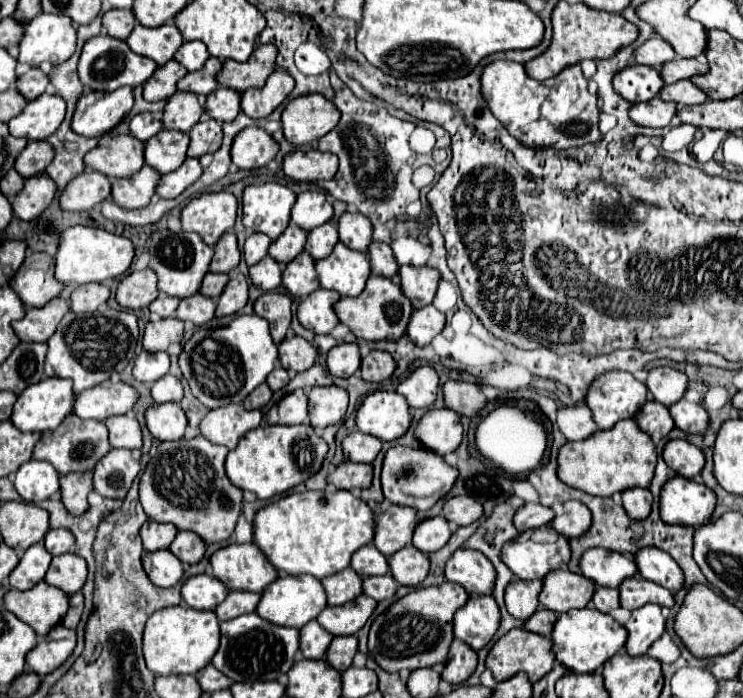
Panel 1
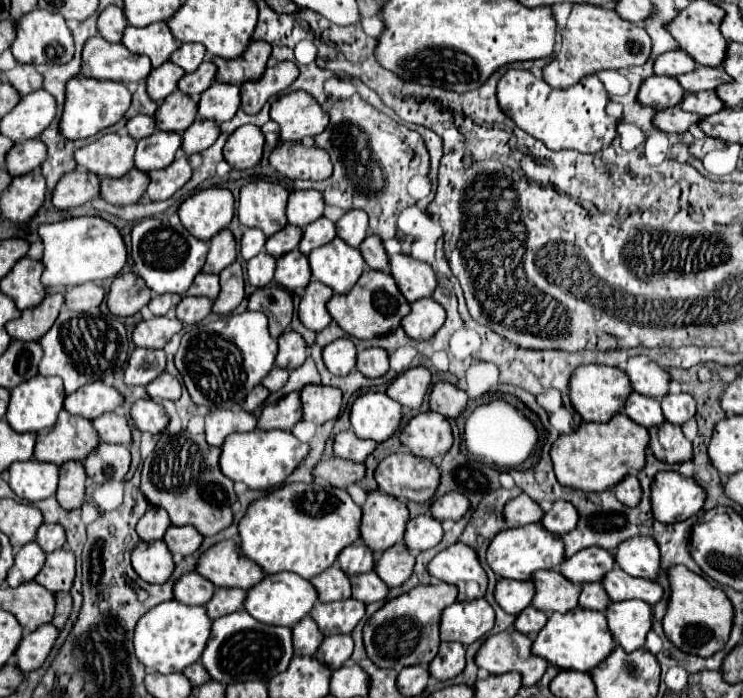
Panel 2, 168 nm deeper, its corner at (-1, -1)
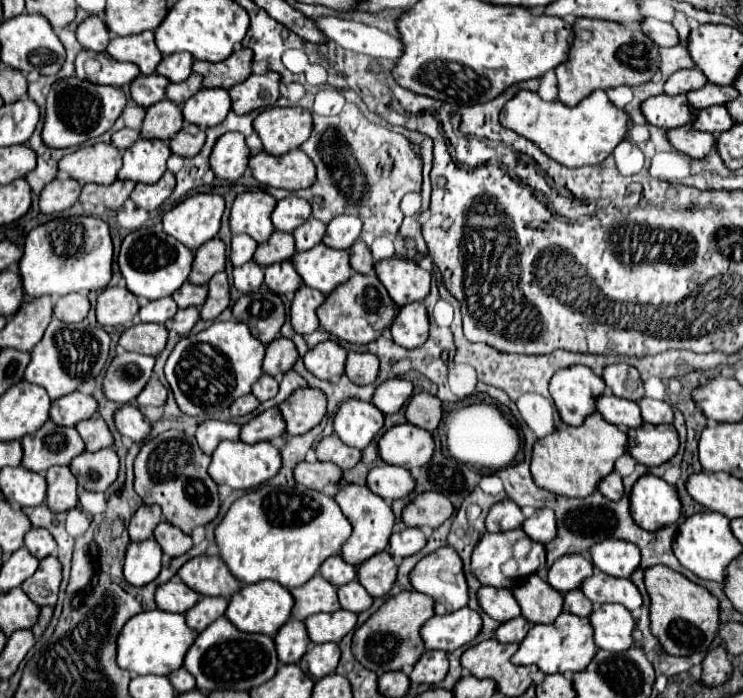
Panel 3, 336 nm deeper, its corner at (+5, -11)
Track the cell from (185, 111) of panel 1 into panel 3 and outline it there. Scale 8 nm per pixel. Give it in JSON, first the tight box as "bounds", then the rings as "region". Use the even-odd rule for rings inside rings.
{"bounds":[141,99,183,141],"region":[[[163,99],[147,109],[141,137],[169,141],[183,127],[181,107],[169,99]]]}

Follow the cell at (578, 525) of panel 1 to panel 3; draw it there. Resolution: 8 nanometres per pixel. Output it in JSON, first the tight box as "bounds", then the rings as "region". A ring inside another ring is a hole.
{"bounds":[523,509,557,543],"region":[[[539,509],[523,523],[523,531],[539,543],[549,543],[557,537],[557,521],[551,509]]]}

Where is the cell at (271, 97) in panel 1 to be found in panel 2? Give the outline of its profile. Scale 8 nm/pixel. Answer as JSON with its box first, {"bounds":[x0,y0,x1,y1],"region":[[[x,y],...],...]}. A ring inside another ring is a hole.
{"bounds":[241,61,299,115],"region":[[[279,61],[267,67],[257,81],[245,81],[241,85],[243,111],[255,115],[275,95],[285,91],[299,77],[299,69],[293,61]]]}

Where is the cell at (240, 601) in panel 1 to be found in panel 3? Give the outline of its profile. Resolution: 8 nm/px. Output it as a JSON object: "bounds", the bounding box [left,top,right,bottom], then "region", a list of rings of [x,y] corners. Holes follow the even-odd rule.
{"bounds":[187,597,229,633],"region":[[[201,597],[199,603],[187,611],[187,625],[201,633],[207,625],[225,615],[227,605],[229,601],[225,597]]]}

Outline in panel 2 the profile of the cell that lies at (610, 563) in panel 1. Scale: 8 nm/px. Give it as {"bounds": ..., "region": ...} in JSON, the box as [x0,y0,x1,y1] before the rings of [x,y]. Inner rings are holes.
{"bounds":[561,547,615,583],"region":[[[587,547],[561,563],[561,575],[573,583],[601,581],[603,573],[611,571],[615,559],[609,551],[599,547]]]}

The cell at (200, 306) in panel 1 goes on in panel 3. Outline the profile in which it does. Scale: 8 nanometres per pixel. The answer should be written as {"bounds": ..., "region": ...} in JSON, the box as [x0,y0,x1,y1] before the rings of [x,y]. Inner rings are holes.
{"bounds":[165,307,199,335],"region":[[[187,307],[187,309],[179,309],[175,313],[175,317],[165,323],[165,327],[177,331],[179,335],[187,335],[197,321],[199,321],[199,309],[197,307]]]}

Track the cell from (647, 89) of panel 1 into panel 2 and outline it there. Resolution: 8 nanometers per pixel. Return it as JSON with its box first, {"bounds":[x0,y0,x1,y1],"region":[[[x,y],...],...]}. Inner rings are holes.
{"bounds":[639,75,685,111],"region":[[[653,75],[647,81],[643,81],[639,89],[639,103],[653,107],[655,111],[663,111],[679,105],[683,95],[685,95],[685,89],[679,85],[675,77],[671,79],[671,77]]]}

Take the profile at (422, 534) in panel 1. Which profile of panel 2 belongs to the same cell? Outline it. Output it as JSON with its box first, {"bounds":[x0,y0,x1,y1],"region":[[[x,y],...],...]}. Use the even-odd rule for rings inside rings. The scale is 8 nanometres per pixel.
{"bounds":[405,515,443,553],"region":[[[419,515],[407,523],[405,529],[405,545],[409,551],[419,553],[435,547],[443,537],[441,523],[431,515]]]}

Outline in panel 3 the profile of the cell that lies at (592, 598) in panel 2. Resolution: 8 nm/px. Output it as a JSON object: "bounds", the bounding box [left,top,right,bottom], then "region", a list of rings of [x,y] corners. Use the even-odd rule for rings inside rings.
{"bounds":[563,589,593,617],"region":[[[575,589],[575,591],[565,593],[563,609],[577,617],[589,617],[589,611],[593,611],[593,603],[585,597],[585,593],[581,589]]]}

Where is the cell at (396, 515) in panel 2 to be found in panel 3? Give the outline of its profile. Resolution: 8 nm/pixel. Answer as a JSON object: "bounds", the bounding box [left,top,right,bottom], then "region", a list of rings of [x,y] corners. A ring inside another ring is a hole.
{"bounds":[335,485,395,567],"region":[[[345,485],[335,495],[335,501],[339,503],[339,507],[345,513],[345,517],[353,523],[353,533],[347,539],[347,543],[341,547],[341,557],[347,563],[357,567],[359,563],[363,563],[369,557],[381,553],[389,545],[389,535],[393,533],[395,515],[391,511],[391,507],[379,495],[371,493],[367,487],[361,487],[361,485]]]}

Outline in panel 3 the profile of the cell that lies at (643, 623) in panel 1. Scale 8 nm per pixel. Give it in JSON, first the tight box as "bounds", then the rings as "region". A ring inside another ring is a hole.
{"bounds":[589,605,635,653],"region":[[[595,605],[589,621],[599,649],[621,653],[633,647],[635,619],[623,605]]]}

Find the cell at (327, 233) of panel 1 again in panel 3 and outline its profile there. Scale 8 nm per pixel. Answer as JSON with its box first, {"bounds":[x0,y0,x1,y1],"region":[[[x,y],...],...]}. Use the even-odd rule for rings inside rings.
{"bounds":[293,217,327,253],"region":[[[309,217],[301,227],[297,227],[293,231],[297,251],[301,253],[301,251],[307,251],[307,249],[315,247],[317,243],[321,243],[323,241],[323,235],[325,235],[325,229],[327,229],[325,223],[321,223],[315,217]]]}

